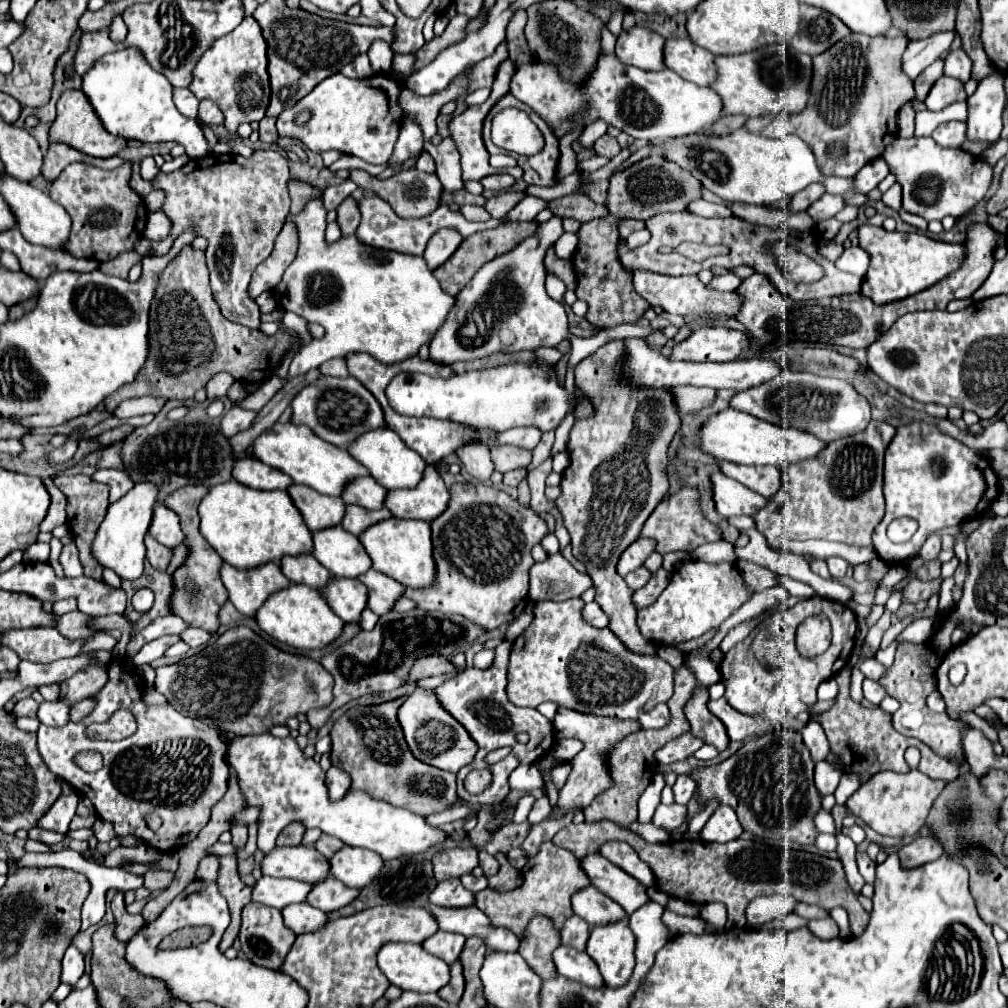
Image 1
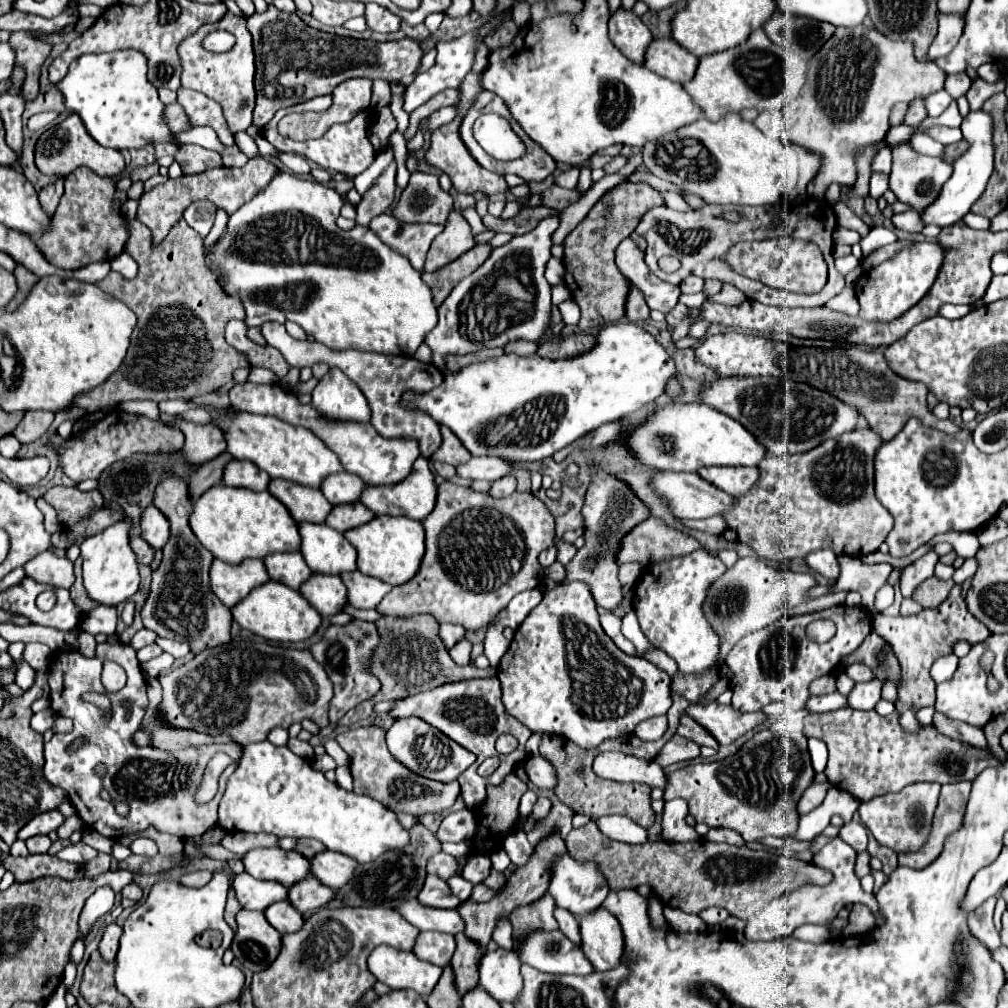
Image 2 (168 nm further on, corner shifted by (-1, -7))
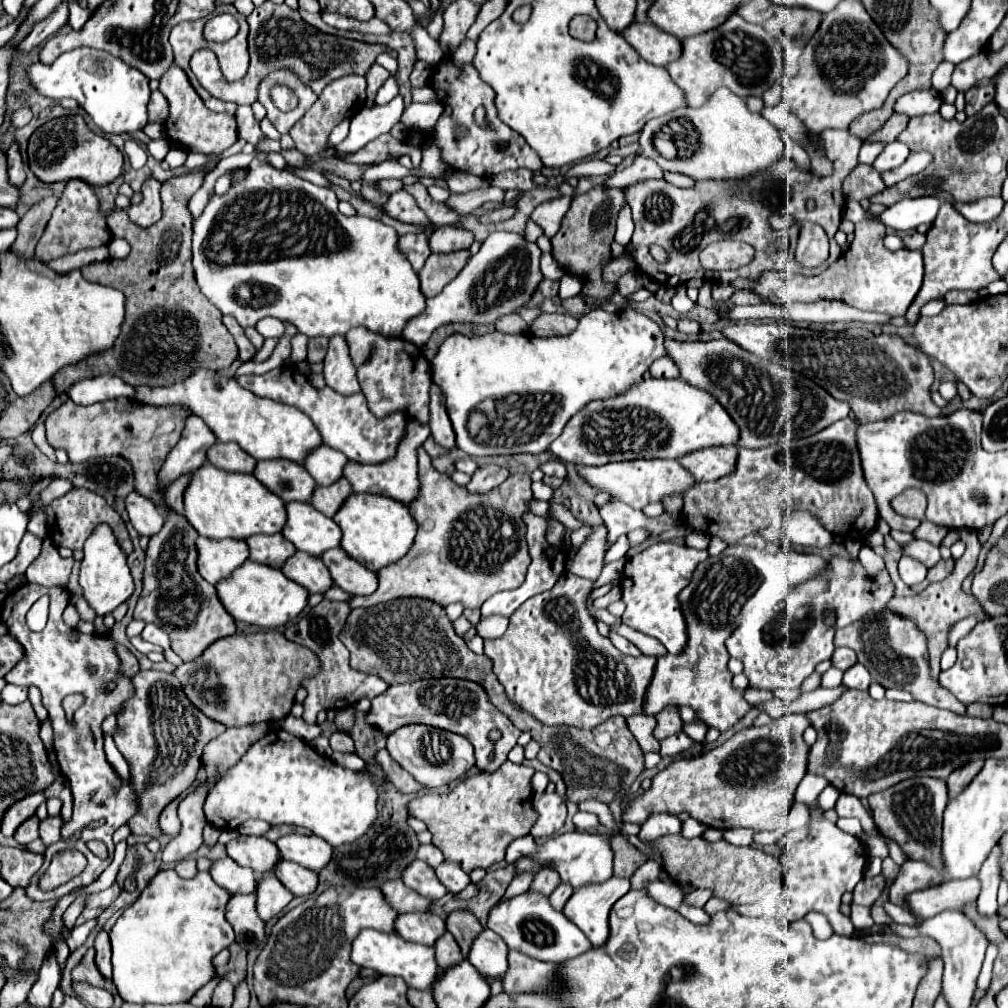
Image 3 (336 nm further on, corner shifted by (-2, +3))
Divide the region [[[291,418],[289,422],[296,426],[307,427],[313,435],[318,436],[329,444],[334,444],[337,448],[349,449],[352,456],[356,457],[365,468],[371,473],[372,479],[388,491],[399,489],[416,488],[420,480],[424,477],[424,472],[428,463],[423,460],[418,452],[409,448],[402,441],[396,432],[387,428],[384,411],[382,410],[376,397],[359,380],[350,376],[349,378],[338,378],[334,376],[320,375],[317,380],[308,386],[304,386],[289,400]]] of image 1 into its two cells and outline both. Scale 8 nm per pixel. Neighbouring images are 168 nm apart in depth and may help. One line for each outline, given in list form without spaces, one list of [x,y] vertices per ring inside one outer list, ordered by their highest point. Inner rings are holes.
[[[320,375],[317,380],[308,386],[304,386],[289,400],[291,418],[289,422],[296,426],[307,427],[313,435],[318,436],[329,444],[334,444],[337,448],[349,449],[352,443],[358,441],[360,436],[377,428],[387,427],[384,411],[382,410],[376,397],[359,380],[350,376],[349,378],[338,378],[334,376]]]
[[[387,427],[377,428],[375,431],[360,436],[360,439],[349,447],[349,452],[365,468],[368,468],[372,479],[376,480],[380,486],[387,488],[388,491],[416,488],[429,465],[418,452],[409,448],[396,432]]]

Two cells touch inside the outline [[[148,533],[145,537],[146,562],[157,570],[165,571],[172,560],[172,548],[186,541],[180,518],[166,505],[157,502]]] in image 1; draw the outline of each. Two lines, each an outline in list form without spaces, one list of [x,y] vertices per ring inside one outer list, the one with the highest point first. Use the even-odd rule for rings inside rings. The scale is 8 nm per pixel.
[[[159,502],[155,505],[154,516],[148,533],[153,540],[170,549],[185,544],[186,541],[186,533],[182,529],[180,518],[176,512]]]
[[[147,535],[145,537],[146,543],[146,562],[151,564],[157,570],[165,571],[168,568],[172,560],[173,550],[162,546],[156,540],[152,539],[152,536]]]

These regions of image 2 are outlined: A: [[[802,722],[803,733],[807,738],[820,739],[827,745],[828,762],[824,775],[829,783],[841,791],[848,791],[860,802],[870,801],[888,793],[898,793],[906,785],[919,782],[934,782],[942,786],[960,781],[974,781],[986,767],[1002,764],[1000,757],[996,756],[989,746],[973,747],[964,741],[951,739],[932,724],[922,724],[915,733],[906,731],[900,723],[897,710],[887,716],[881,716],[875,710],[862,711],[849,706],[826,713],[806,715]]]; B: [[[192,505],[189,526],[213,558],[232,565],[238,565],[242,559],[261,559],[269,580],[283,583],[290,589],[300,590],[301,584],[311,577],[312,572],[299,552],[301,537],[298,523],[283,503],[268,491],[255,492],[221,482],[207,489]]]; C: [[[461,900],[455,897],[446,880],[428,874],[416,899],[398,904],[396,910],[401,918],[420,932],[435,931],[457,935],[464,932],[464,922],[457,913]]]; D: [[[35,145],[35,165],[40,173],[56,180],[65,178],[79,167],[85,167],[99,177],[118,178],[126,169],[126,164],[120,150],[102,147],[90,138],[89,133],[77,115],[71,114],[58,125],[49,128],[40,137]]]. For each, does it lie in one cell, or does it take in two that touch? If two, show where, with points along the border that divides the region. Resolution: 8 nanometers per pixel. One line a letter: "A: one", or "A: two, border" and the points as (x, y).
A: one
B: two, border (298, 552), (272, 552), (263, 559)
C: two, border (416, 899), (426, 906), (456, 909)
D: one

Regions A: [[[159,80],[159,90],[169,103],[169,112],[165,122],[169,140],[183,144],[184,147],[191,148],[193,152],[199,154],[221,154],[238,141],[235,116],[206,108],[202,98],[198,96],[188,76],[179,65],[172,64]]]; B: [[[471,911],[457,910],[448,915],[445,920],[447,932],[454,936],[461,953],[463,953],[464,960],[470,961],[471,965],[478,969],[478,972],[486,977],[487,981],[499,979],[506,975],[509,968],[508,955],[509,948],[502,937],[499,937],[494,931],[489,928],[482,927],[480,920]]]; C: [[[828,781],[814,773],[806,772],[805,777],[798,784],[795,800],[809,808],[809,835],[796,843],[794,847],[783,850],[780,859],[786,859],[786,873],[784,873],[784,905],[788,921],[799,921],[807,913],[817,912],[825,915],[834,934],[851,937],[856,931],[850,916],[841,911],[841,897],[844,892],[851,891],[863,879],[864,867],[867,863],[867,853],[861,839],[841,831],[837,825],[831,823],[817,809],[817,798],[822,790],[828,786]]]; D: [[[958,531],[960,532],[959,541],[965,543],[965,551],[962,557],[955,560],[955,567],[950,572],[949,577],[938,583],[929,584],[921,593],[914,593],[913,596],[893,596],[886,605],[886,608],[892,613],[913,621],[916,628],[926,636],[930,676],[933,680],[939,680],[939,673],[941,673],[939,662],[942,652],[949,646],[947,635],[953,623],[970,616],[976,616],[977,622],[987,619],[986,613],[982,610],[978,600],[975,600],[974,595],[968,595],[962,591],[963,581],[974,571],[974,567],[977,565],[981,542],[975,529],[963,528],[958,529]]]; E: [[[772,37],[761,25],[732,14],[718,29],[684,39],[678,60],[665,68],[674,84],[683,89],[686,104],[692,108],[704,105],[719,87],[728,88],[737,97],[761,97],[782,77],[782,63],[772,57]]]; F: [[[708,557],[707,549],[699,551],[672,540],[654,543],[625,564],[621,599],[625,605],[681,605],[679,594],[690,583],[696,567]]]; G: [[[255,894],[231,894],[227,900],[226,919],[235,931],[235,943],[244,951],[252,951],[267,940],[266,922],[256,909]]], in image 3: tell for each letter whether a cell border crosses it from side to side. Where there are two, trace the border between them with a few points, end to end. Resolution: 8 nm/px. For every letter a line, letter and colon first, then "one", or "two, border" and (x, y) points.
A: one
B: two, border (485, 928), (471, 942), (467, 959)
C: one
D: one
E: one
F: one
G: one

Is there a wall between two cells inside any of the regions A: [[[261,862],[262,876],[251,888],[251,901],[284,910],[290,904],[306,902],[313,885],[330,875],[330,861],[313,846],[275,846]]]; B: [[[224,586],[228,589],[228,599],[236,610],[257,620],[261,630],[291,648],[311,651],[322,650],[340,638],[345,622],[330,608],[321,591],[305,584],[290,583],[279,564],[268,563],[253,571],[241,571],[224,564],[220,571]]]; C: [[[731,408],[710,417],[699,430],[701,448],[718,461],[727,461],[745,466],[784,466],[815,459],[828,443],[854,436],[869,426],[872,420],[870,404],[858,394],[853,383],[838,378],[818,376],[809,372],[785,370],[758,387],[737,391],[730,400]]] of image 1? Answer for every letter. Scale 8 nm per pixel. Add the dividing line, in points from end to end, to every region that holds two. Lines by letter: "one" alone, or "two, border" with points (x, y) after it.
A: two, border (262, 875), (298, 879), (313, 884)
B: two, border (291, 584), (280, 591), (276, 591), (258, 609), (255, 617)
C: two, border (731, 407), (783, 427), (805, 429), (828, 442)

